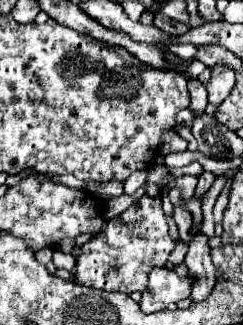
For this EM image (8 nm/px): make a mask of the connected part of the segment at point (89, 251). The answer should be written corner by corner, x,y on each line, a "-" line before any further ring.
143,195
121,215
113,217
99,235
91,237
83,245
83,251
77,257
75,281
79,285
105,291
145,291
149,271
153,267
163,267
173,247
175,243
167,233
167,221
161,209
161,199
151,199
149,195

